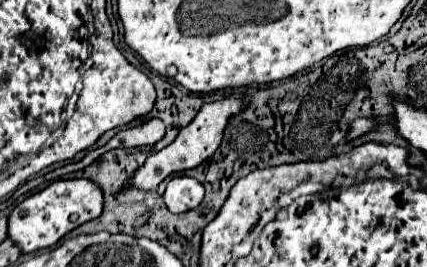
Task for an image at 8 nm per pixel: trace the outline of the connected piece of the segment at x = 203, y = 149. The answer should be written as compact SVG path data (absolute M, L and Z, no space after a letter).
M227 97L227 99L215 101L215 103L205 103L199 109L199 113L195 115L195 119L177 135L177 139L169 147L161 149L159 153L153 153L145 161L143 169L139 169L139 173L135 173L135 177L133 177L133 185L137 189L157 189L157 185L163 179L167 179L169 175L173 175L173 171L187 171L187 169L193 169L193 167L201 165L203 161L207 161L219 149L219 145L223 141L223 131L225 131L229 119L233 115L243 113L247 109L247 105L249 105L247 101L235 99L235 97Z

